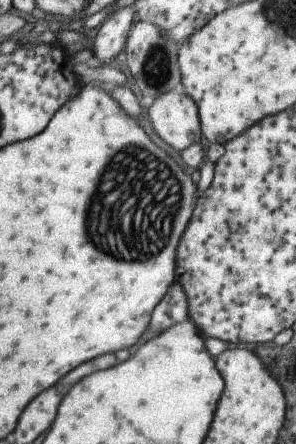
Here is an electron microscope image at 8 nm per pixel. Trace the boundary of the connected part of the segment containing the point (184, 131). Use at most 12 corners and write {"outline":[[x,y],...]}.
{"outline":[[182,90],[148,102],[154,134],[176,152],[203,141]]}

